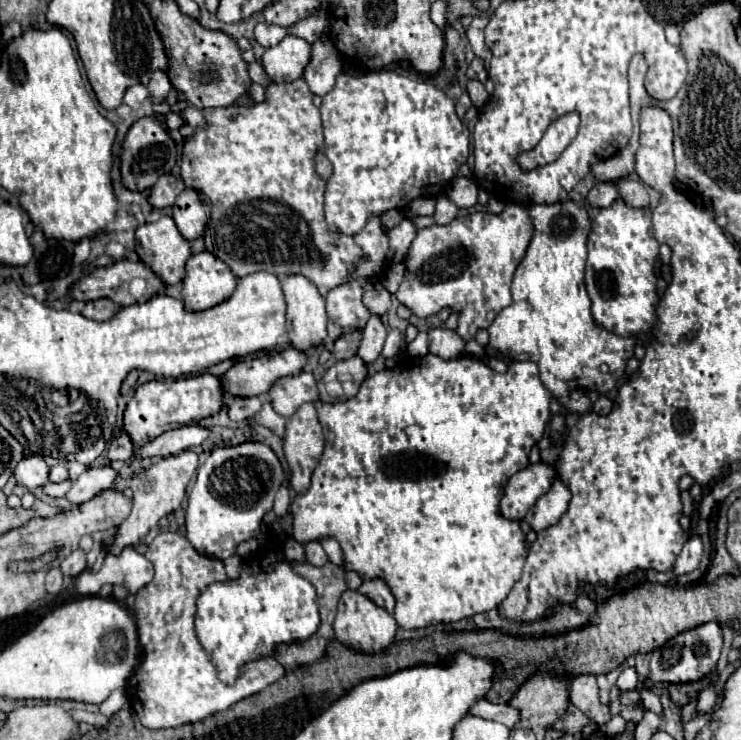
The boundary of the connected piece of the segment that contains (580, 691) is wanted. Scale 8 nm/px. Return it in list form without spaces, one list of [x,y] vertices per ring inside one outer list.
[[[580,674],[572,680],[570,702],[576,704],[592,722],[604,724],[610,720],[610,710],[598,700],[598,684],[594,674]]]

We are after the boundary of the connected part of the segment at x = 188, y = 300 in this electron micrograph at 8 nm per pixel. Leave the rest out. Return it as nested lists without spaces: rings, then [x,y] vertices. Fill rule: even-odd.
[[[200,252],[186,262],[182,302],[188,312],[202,312],[224,302],[236,288],[236,278],[220,258]]]

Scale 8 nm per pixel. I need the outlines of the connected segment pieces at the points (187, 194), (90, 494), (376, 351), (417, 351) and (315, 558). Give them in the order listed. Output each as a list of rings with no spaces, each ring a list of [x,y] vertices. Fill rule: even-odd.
[[[184,190],[176,198],[172,210],[174,210],[172,218],[174,218],[180,234],[186,240],[192,242],[192,240],[196,240],[196,238],[200,238],[204,234],[208,216],[206,216],[204,200],[196,190]]]
[[[104,464],[104,466],[94,466],[88,468],[70,488],[70,492],[66,494],[66,498],[74,504],[82,504],[92,500],[94,496],[98,496],[104,490],[110,490],[116,484],[118,478],[118,470],[114,470],[112,466]]]
[[[372,316],[364,330],[362,330],[362,344],[358,348],[358,356],[364,360],[364,364],[374,364],[382,352],[384,346],[384,338],[386,338],[386,328],[380,322],[380,318]]]
[[[418,332],[418,336],[408,344],[408,354],[410,356],[424,356],[428,354],[428,342],[426,342],[426,334]]]
[[[308,542],[304,548],[306,548],[308,564],[312,564],[312,566],[324,566],[328,562],[328,556],[326,556],[324,548],[320,546],[320,542]]]

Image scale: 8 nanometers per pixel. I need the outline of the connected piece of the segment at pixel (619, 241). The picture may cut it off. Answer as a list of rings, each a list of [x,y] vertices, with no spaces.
[[[618,198],[612,206],[600,208],[592,220],[592,232],[588,238],[586,288],[592,300],[594,320],[598,326],[614,334],[638,336],[638,340],[650,334],[658,302],[654,264],[658,260],[660,244],[652,236],[650,218],[650,208],[628,208],[622,198]]]

